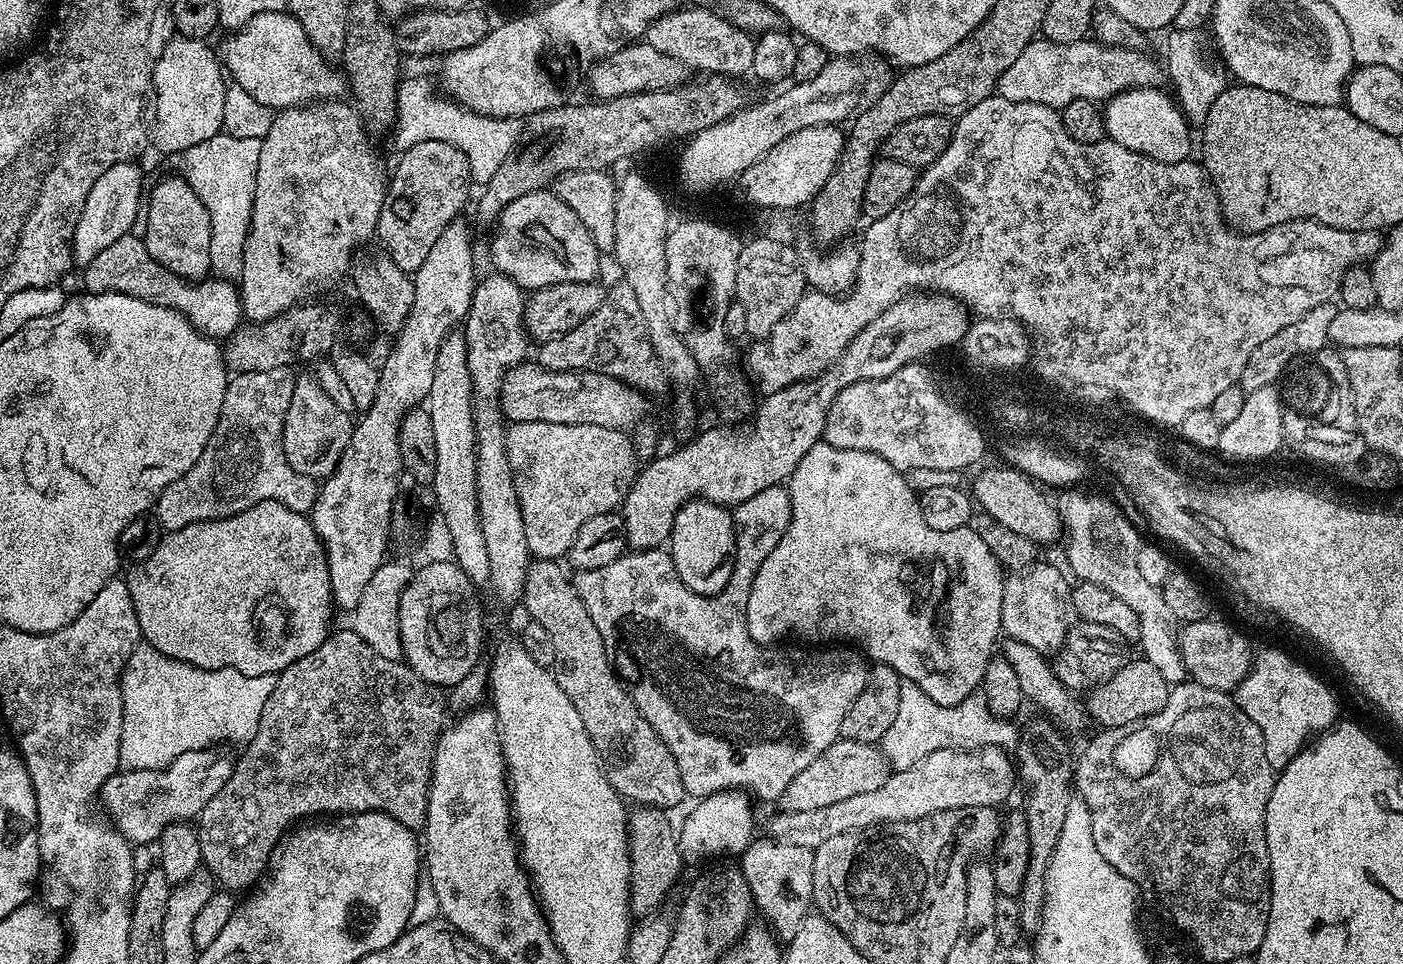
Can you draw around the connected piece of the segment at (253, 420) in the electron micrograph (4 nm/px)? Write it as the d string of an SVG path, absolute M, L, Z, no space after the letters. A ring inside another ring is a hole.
M291 367L241 372L225 383L222 410L217 415L214 434L208 436L206 450L198 454L198 462L194 462L194 466L190 466L186 474L170 482L154 501L154 519L165 533L177 532L198 522L230 518L234 514L242 514L242 510L258 502L267 500L278 502L295 512L311 513L318 491L317 481L292 470L288 465L289 453L282 446L284 419L295 385L296 376Z

